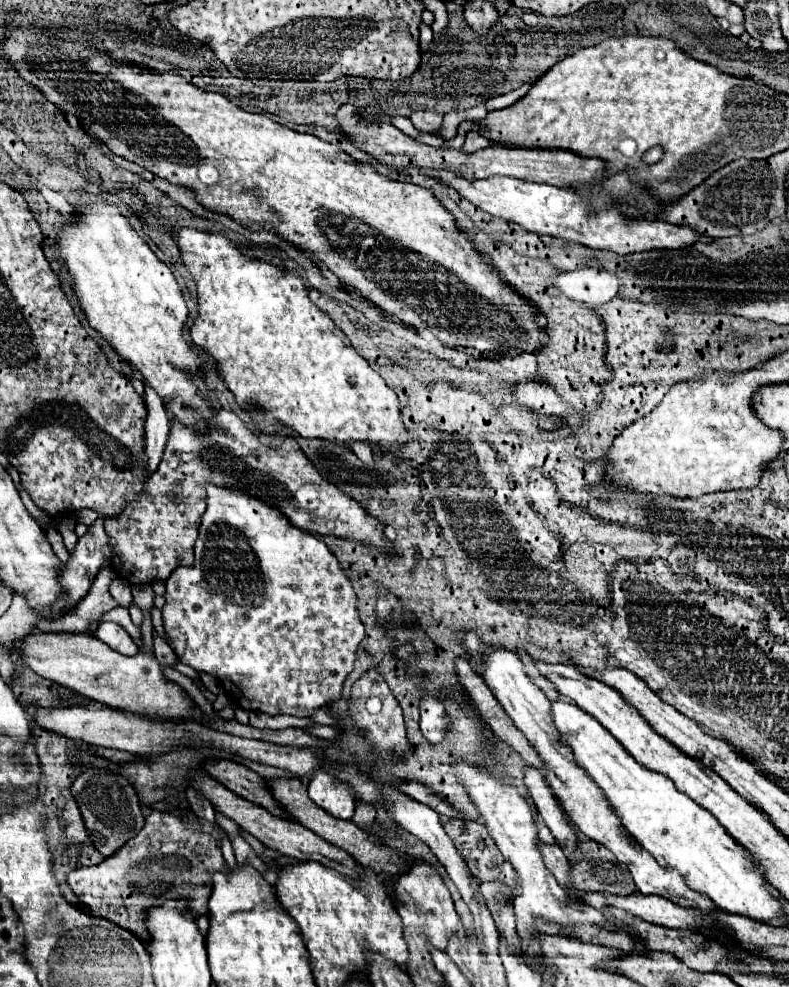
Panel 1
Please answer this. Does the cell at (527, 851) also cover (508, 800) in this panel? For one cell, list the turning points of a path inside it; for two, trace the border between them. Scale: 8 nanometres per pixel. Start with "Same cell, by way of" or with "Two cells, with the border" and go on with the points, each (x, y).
Same cell, by way of (509, 827)

